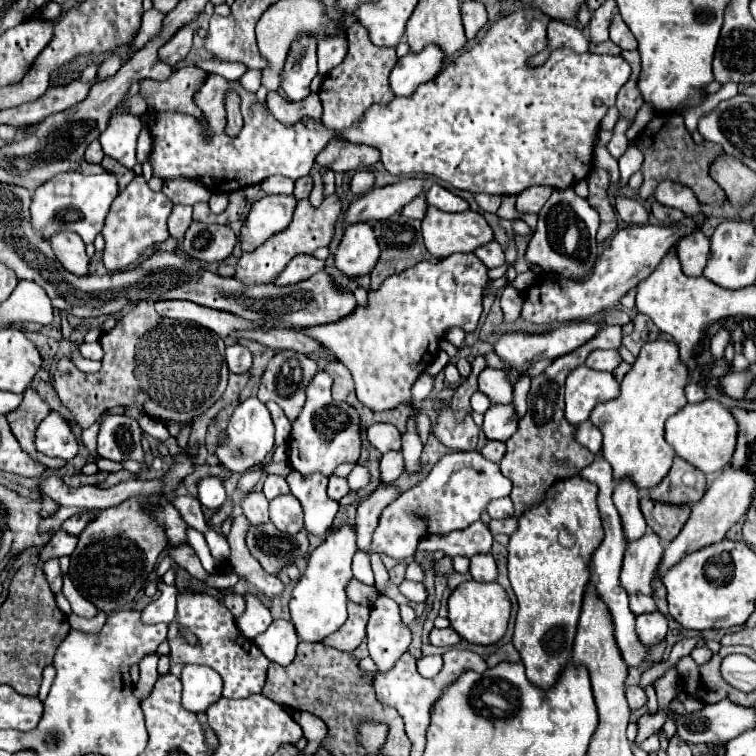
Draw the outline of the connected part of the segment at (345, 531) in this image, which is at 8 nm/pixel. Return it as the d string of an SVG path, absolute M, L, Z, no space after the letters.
M341 525L333 531L323 545L319 545L307 563L307 569L299 583L293 589L289 609L291 609L291 623L301 641L319 643L333 631L337 631L347 619L347 595L345 585L351 581L351 559L355 555L355 529L349 525Z

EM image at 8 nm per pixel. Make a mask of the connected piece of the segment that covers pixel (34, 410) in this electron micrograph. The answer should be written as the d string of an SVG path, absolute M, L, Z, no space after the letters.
M27 387L25 393L23 393L21 405L7 415L7 421L9 421L9 425L11 425L13 435L17 437L19 445L21 445L31 457L39 459L47 468L58 469L63 465L59 459L45 457L45 455L41 455L39 451L35 451L35 447L33 447L33 433L35 433L35 429L37 429L37 423L41 423L43 417L47 415L47 411L49 411L49 405L47 405L31 387Z

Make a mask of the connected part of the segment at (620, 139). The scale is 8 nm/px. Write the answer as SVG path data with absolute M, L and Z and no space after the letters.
M619 117L617 125L615 125L615 129L613 129L613 137L611 137L607 149L609 149L609 153L611 153L615 159L619 159L619 157L625 153L625 149L629 147L629 141L627 141L627 137L625 137L625 131L629 129L629 125L631 125L631 121L627 121L625 117Z

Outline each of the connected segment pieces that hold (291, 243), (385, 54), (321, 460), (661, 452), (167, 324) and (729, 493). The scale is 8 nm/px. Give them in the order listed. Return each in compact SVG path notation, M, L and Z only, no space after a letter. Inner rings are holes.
M329 195L323 199L321 207L311 207L311 203L307 199L297 201L295 213L293 213L293 221L287 229L283 229L281 233L273 235L265 245L257 247L253 253L243 253L243 257L237 263L237 279L243 281L245 285L253 285L253 283L271 283L279 271L285 269L285 265L301 253L311 253L319 247L327 247L331 243L333 237L333 227L335 221L341 213L341 201L337 195Z
M359 21L351 25L351 29L347 29L347 39L349 39L349 51L343 63L339 63L333 71L329 71L319 89L319 97L323 103L321 121L331 129L351 127L353 123L361 121L369 105L389 103L395 97L389 87L389 73L397 63L395 49L379 49L377 45L371 45L367 29L363 29Z
M319 371L309 389L307 389L307 403L301 415L293 423L289 447L289 463L299 473L313 473L321 471L323 475L331 477L335 467L341 463L357 461L361 453L361 429L359 429L359 413L351 409L347 403L339 403L331 397L333 381L325 371Z
M655 339L655 341L649 341L643 345L635 365L621 381L619 397L615 397L607 403L599 403L593 409L589 421L595 423L595 427L599 427L599 431L603 433L603 455L613 467L615 481L619 481L623 477L631 477L639 489L651 489L669 473L675 451L665 441L665 421L687 405L687 399L685 399L687 379L689 379L689 373L687 373L687 367L683 365L683 361L679 359L679 347L673 341Z
M137 301L135 311L125 313L119 323L101 335L101 347L105 351L101 359L101 369L97 373L81 373L69 359L59 359L51 381L53 389L59 395L61 403L69 407L77 419L77 423L87 429L95 423L95 419L113 405L121 407L143 407L143 411L161 421L193 421L201 413L205 413L225 391L227 387L227 363L225 363L225 343L217 333L209 329L189 323L189 321L171 321L169 317L157 315L151 301Z
M725 469L715 481L713 485L707 489L707 493L703 495L703 499L699 503L693 505L691 517L685 523L683 531L669 543L669 547L665 549L663 561L661 561L661 573L667 571L669 567L673 567L675 563L681 561L681 557L699 551L701 547L707 547L711 543L723 541L725 533L729 531L729 527L733 527L749 509L751 505L751 497L755 495L755 475L745 471L745 469Z

